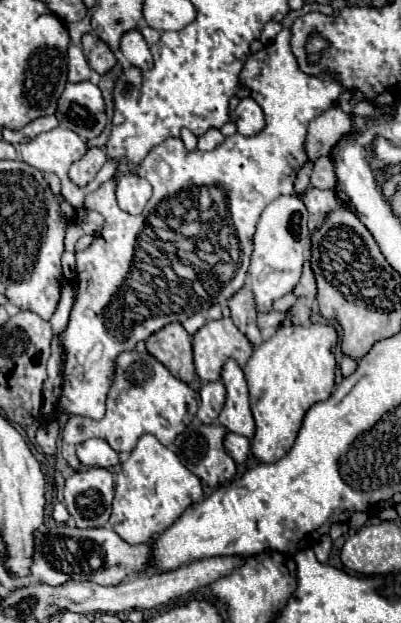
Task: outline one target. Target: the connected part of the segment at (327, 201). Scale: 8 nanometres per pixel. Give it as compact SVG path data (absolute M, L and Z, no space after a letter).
M309 188L303 196L303 202L309 210L309 234L313 234L317 228L321 228L321 224L325 222L325 216L333 210L333 208L341 208L341 200L335 194L335 190L319 190L319 188Z

